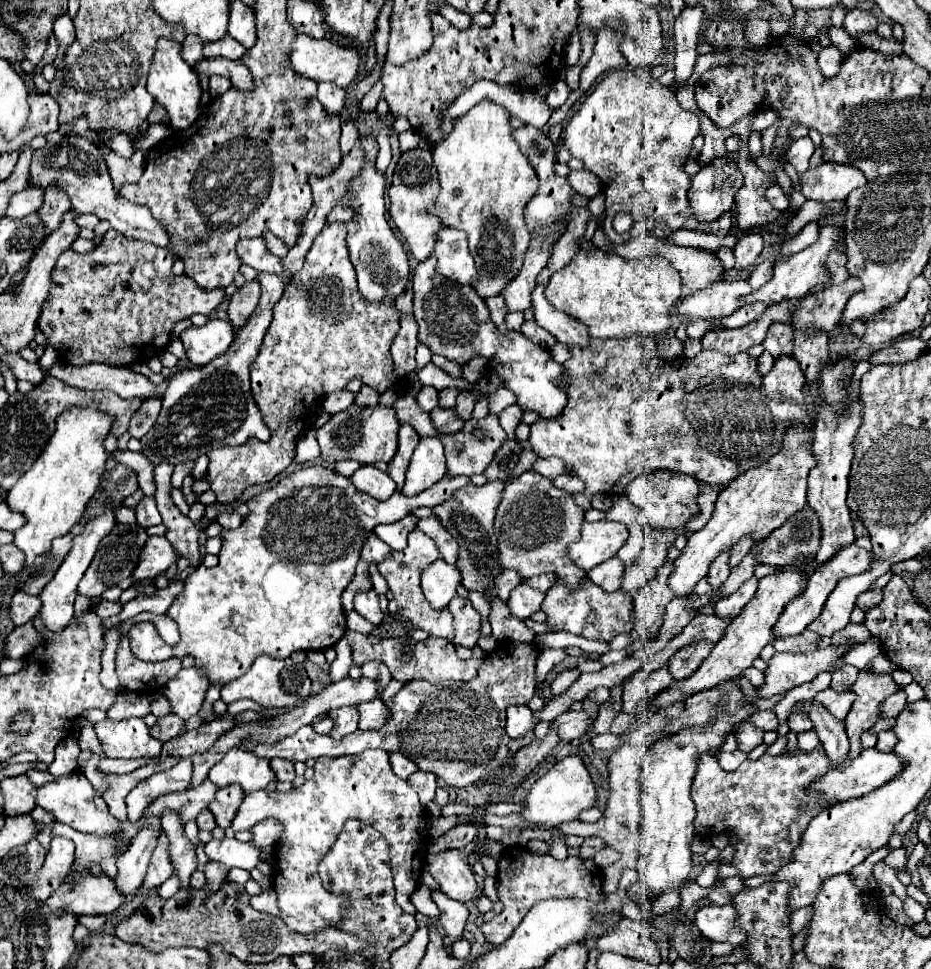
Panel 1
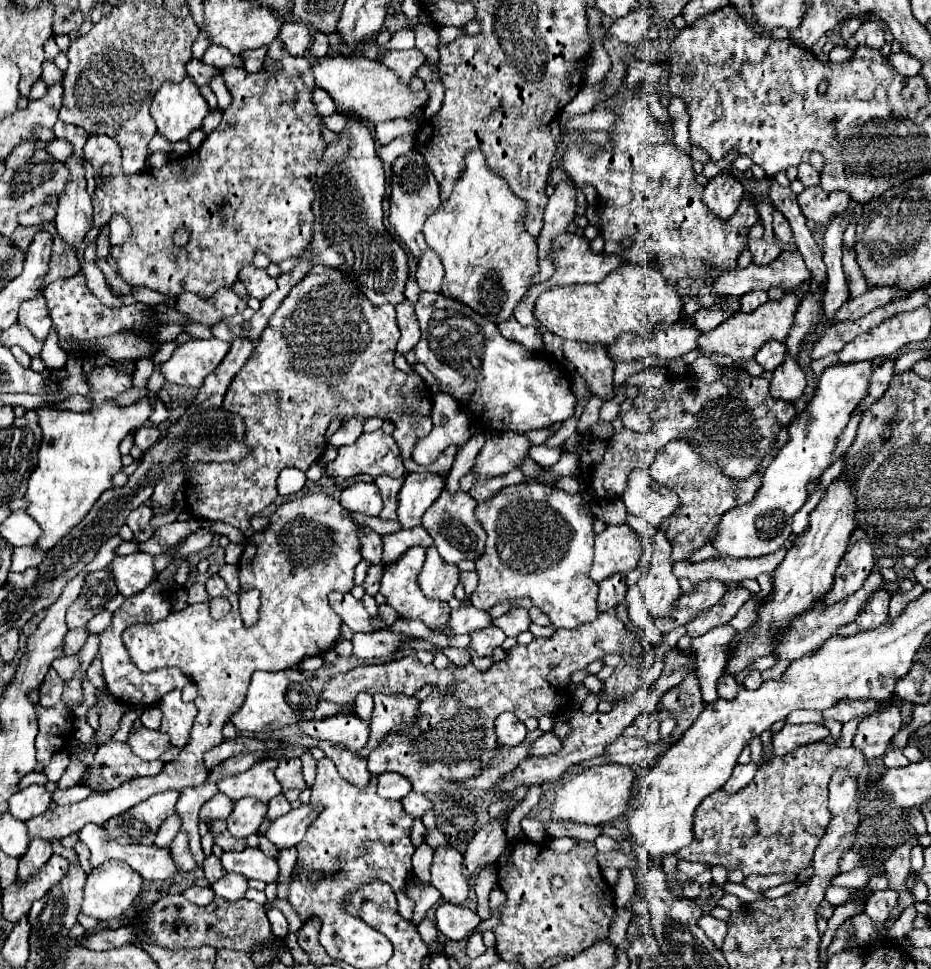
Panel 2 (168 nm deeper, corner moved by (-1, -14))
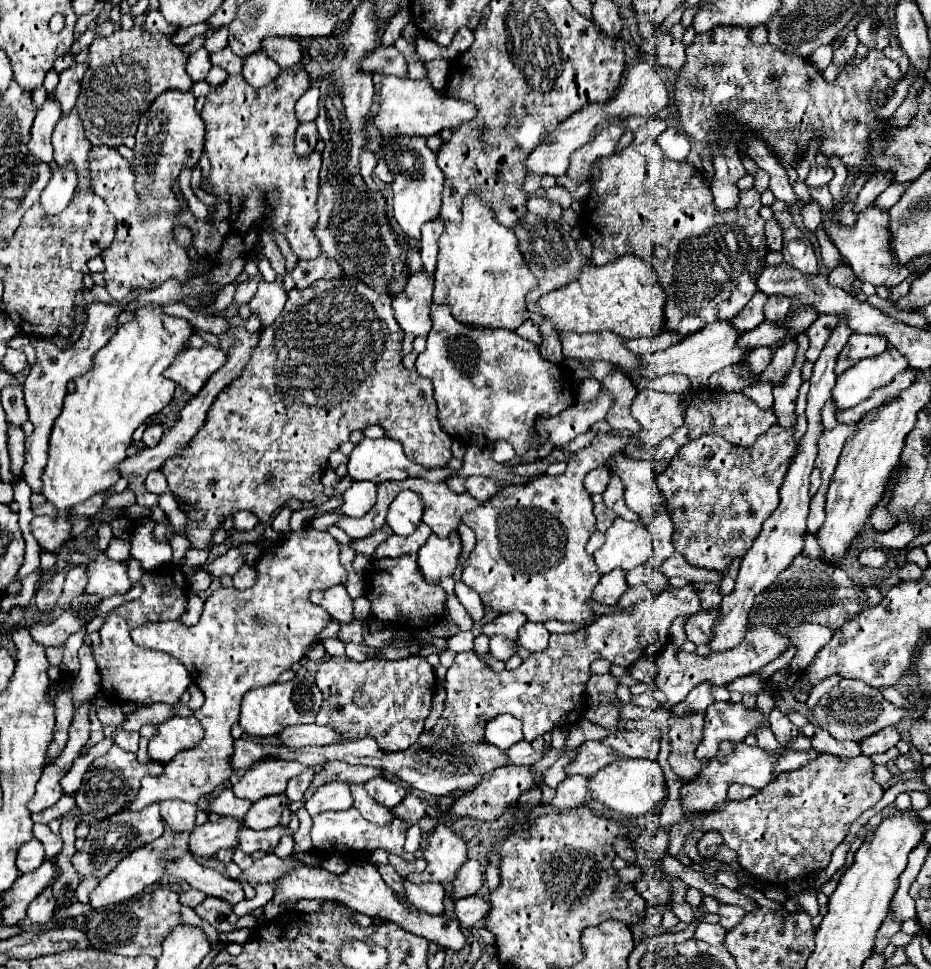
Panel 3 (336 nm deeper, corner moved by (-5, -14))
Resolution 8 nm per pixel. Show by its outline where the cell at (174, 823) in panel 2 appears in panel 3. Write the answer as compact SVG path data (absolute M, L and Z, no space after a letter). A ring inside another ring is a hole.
M163 800L161 802L161 816L165 824L175 832L191 832L195 826L195 804L187 804L183 800Z

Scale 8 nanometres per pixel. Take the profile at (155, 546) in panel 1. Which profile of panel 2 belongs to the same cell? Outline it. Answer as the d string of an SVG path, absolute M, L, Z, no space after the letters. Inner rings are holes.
M143 552L115 556L107 568L111 576L115 576L115 586L123 596L133 596L141 592L155 578L153 556Z

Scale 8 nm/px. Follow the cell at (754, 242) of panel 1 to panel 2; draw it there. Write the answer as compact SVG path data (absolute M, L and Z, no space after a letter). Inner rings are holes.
M777 238L773 242L753 240L753 242L749 242L749 250L753 252L753 262L755 264L769 264L783 252L781 242Z

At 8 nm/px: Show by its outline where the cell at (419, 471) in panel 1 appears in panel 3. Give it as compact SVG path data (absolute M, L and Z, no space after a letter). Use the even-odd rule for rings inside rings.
M403 490L389 506L387 524L393 528L395 534L407 536L415 532L423 518L423 498L417 492Z

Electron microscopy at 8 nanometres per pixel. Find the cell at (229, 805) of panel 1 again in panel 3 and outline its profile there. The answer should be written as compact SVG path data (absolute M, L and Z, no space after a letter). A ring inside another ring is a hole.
M277 794L277 796L265 796L257 802L253 802L253 806L249 808L247 816L245 816L245 826L251 830L267 830L279 824L281 820L281 810L287 802L285 794Z

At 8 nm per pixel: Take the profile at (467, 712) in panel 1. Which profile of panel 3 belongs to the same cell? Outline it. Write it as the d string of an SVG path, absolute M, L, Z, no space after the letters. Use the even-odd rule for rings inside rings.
M695 584L683 588L665 588L655 600L638 602L625 612L609 612L571 634L551 634L549 646L531 652L529 658L515 670L493 672L473 652L459 652L445 676L445 710L437 720L433 734L451 742L483 742L483 728L499 714L513 714L524 723L523 738L533 742L539 734L551 732L557 726L573 724L583 716L585 684L589 680L589 666L597 658L605 658L623 668L645 655L645 648L659 641L659 632L667 630L677 616L695 614L701 608Z

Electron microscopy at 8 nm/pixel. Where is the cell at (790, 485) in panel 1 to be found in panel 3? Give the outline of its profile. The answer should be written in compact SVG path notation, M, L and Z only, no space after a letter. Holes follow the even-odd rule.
M887 350L875 358L863 358L849 370L837 376L833 388L833 404L837 408L851 408L871 398L871 394L887 386L895 374L907 370L907 362L899 352Z

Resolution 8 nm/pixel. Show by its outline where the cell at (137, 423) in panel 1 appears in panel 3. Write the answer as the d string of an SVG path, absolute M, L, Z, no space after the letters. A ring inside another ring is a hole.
M151 424L151 426L147 426L147 430L143 432L143 444L147 446L147 448L153 448L159 440L161 440L161 436L163 436L163 428L161 428L161 424Z

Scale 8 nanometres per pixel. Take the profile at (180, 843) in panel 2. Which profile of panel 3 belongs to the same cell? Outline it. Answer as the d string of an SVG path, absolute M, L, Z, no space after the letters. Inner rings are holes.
M219 818L219 822L205 822L195 826L189 834L189 850L197 858L209 858L215 856L221 848L235 848L237 828L241 824L241 820Z

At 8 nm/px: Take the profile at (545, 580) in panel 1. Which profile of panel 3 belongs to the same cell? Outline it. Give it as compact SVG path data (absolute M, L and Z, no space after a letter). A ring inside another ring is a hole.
M527 622L527 624L519 630L519 642L521 642L529 652L547 648L547 640L549 640L549 630L547 630L545 624L541 624L541 622Z

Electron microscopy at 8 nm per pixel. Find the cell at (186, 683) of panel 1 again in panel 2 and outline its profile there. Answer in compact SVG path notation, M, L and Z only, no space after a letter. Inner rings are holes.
M173 690L161 700L161 712L163 712L163 722L161 722L161 732L167 732L171 738L171 746L185 746L191 734L193 720L197 716L195 704L185 704L181 700L181 692Z

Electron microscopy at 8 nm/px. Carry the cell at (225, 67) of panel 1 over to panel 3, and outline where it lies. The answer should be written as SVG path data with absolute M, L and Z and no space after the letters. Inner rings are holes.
M197 50L195 54L189 56L187 60L187 74L191 76L193 82L199 82L199 80L205 80L207 78L207 72L211 68L211 62L209 62L209 54L201 50Z

